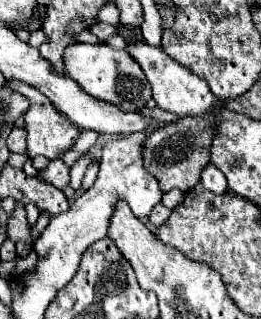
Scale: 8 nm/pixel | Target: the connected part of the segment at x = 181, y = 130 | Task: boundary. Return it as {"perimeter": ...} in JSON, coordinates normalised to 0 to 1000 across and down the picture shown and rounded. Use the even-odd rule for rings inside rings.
{"perimeter":[[[805,361],[682,373],[667,386],[644,386],[628,404],[582,411],[559,429],[544,455],[552,530],[575,549],[605,555],[605,580],[621,586],[621,605],[644,605],[667,586],[720,599],[766,567],[766,542],[805,505],[805,448],[812,448],[812,367]]]}

